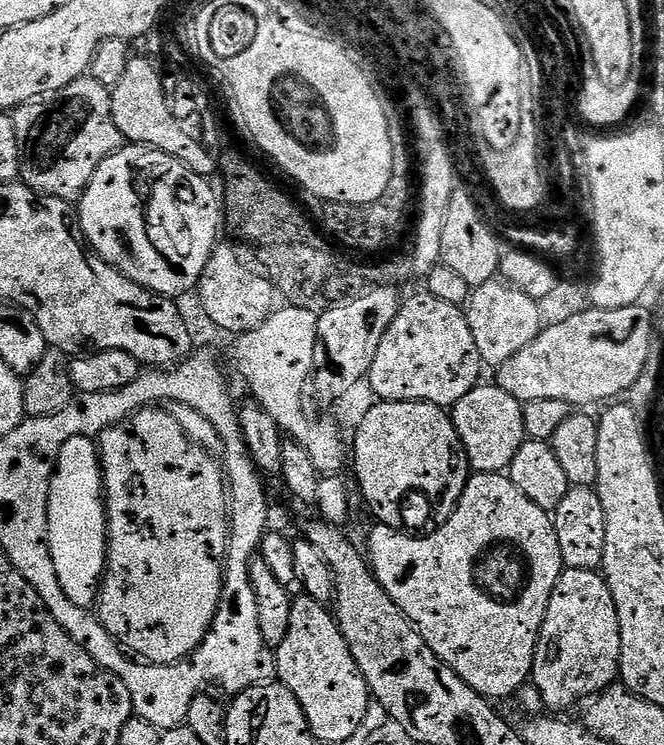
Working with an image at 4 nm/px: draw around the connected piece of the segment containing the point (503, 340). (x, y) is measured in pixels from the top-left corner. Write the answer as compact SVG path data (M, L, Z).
M500 278L472 290L466 315L470 334L474 334L474 346L478 346L478 354L485 365L499 366L514 358L514 354L534 342L541 330L537 301Z

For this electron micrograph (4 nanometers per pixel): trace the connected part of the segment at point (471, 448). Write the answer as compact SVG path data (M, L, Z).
M484 382L470 390L466 398L462 398L452 409L450 415L458 430L458 438L462 442L465 454L468 455L468 467L473 473L503 473L514 462L514 454L524 445L524 423L522 422L523 403L515 400L506 390L496 387L495 383Z

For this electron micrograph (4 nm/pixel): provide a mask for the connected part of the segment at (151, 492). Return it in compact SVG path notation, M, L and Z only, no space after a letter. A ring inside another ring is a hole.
M160 406L142 408L120 424L101 432L98 437L100 467L103 469L103 495L106 497L107 509L107 567L100 582L94 611L102 626L106 626L106 630L120 643L121 648L149 664L176 664L179 660L185 660L204 641L204 635L210 630L212 619L220 605L220 595L224 589L224 562L228 555L229 518L225 473L217 457L215 460L210 453L195 448L188 441L187 434L180 429L179 422L164 410Z

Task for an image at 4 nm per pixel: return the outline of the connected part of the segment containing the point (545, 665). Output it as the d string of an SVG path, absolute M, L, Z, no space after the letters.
M565 568L552 591L546 610L546 618L540 627L540 637L536 643L536 653L532 663L530 684L541 696L545 709L552 714L564 714L567 708L575 706L579 700L595 698L605 688L613 687L620 674L620 627L618 610L603 575L596 570Z

